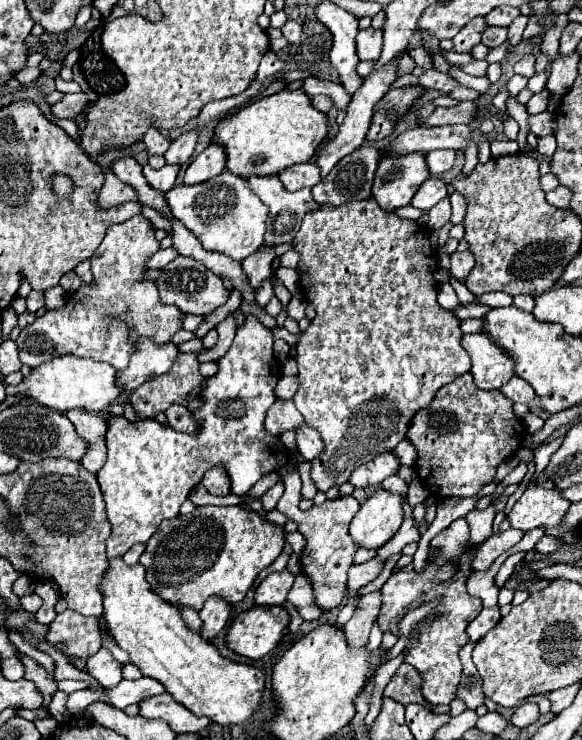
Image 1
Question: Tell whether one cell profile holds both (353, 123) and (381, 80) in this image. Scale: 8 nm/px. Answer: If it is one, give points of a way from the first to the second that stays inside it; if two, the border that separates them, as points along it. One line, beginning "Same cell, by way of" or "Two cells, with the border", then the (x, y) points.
Same cell, by way of (360, 98)

